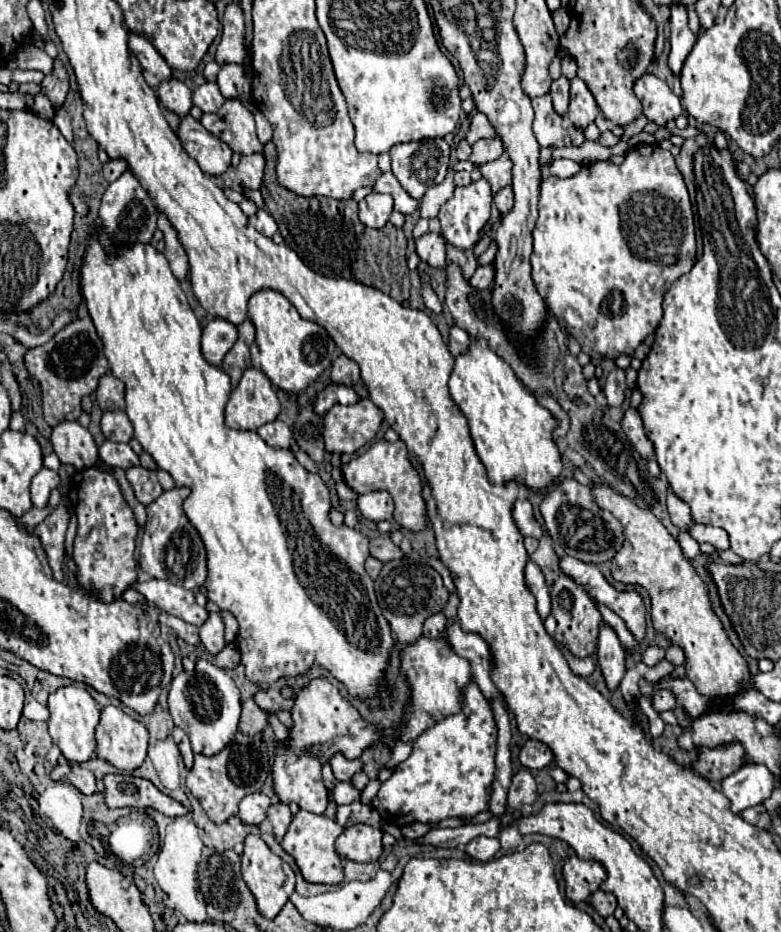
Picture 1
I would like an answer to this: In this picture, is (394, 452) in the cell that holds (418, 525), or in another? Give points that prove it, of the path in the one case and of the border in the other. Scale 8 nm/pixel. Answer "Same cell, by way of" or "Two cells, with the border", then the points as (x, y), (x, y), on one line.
Same cell, by way of (395, 492)

